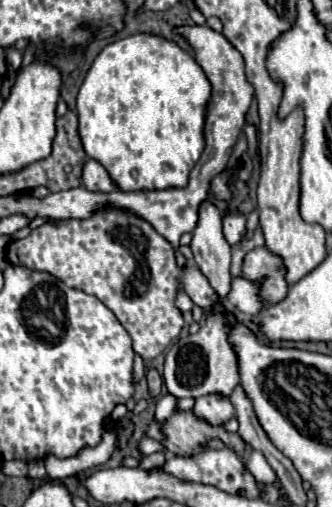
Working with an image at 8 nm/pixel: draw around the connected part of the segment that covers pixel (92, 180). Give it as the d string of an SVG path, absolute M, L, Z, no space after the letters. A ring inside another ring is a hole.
M86 160L84 172L82 172L82 186L92 192L112 192L116 190L116 184L112 182L110 174L100 166L96 160Z

